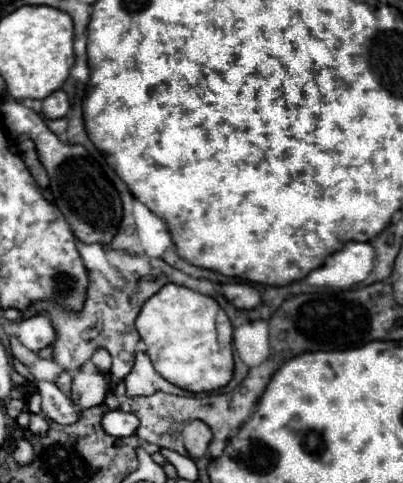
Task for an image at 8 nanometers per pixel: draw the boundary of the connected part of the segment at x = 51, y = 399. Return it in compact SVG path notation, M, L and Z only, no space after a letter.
M36 382L37 390L43 398L41 410L47 418L51 418L57 424L73 424L79 418L79 408L75 410L75 404L67 394L63 394L55 384L51 382Z

